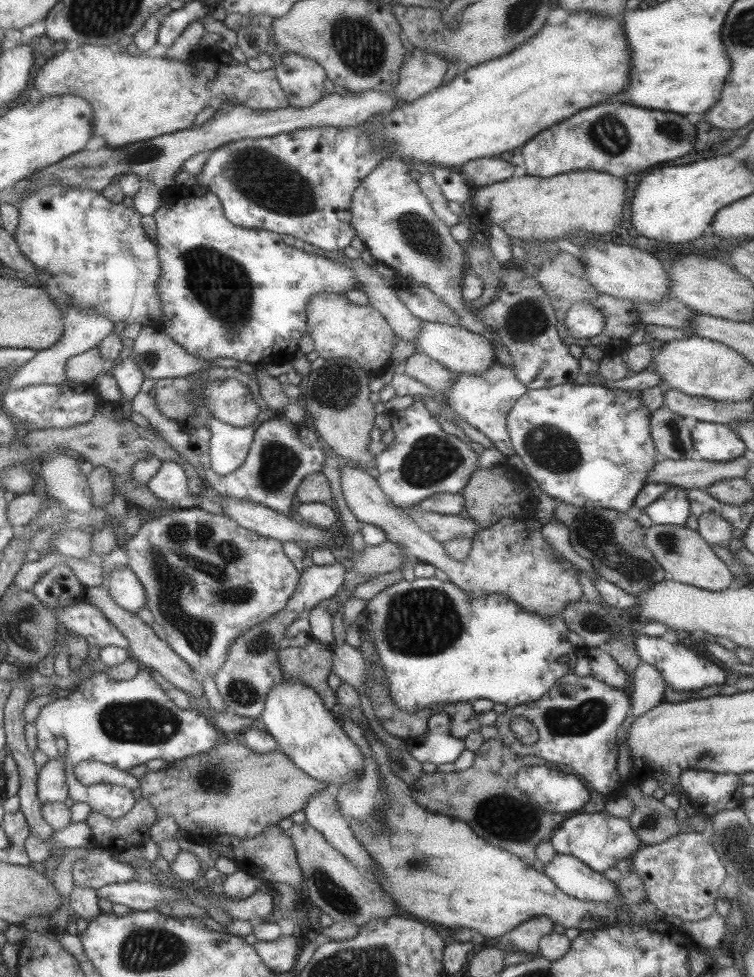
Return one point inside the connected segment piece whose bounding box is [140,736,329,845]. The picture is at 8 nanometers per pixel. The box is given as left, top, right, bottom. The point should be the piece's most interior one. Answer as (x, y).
(231, 789)

